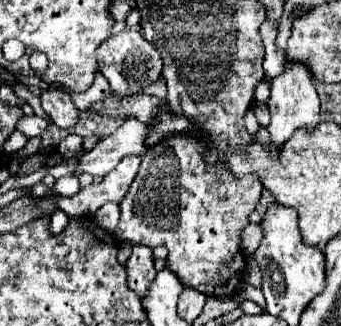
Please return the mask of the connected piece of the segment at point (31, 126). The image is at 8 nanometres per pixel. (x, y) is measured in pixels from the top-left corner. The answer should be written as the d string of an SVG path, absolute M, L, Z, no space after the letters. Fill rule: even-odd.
M32 115L32 117L20 117L18 123L16 123L16 129L20 133L24 133L26 137L36 137L36 135L42 135L42 131L48 127L48 121L38 117L38 115Z

